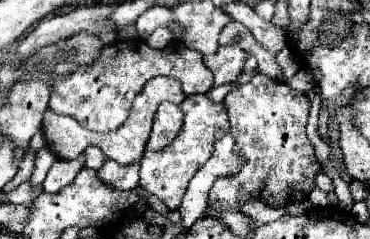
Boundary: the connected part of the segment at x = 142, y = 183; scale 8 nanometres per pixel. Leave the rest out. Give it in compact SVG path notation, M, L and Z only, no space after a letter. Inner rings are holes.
M191 95L179 107L185 113L185 123L181 133L165 151L159 151L159 153L145 151L141 159L141 169L139 169L139 187L153 193L161 201L165 201L165 205L171 211L179 207L185 195L187 183L191 181L195 171L211 157L213 143L223 135L223 131L230 131L225 103L215 103L207 95Z

